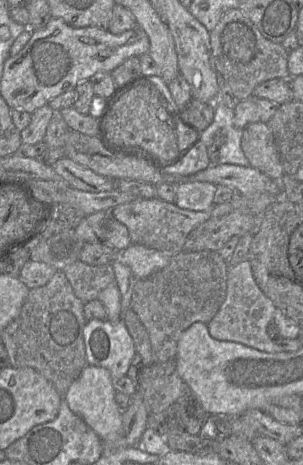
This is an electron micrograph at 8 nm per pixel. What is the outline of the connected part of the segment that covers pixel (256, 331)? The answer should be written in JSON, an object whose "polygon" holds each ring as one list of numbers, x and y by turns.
{"polygon":[[249,260,228,267,227,293,217,314,208,323,210,335,221,341,242,343,260,351,283,352,282,347,267,333,267,326,273,320,276,306,258,286]]}

